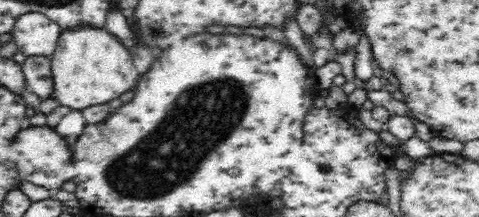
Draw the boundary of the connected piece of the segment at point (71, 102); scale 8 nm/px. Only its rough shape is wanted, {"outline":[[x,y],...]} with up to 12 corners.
{"outline":[[105,27],[62,29],[52,97],[75,110],[119,97],[140,77]]}

